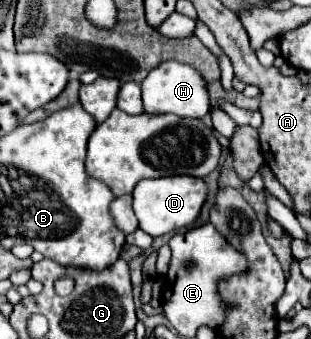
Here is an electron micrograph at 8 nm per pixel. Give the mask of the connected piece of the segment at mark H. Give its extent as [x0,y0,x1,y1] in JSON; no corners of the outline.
[141,61,211,119]

